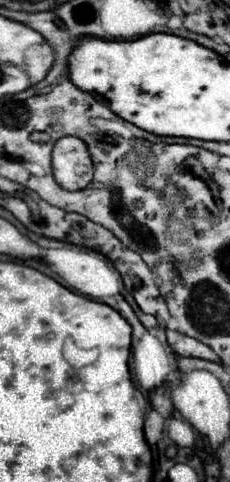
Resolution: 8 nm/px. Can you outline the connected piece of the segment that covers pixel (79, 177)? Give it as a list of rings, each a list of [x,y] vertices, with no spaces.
[[[63,136],[53,146],[53,176],[65,190],[81,190],[93,180],[87,144],[77,136]]]

